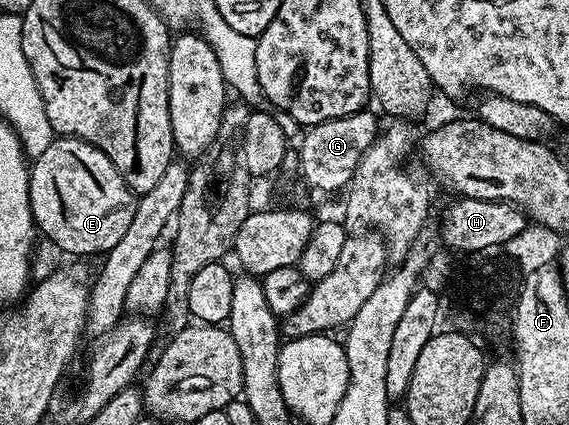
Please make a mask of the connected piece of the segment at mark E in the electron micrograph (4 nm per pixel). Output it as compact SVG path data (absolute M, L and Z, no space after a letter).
M65 136L55 137L52 144L48 144L48 148L44 148L44 152L40 152L40 156L33 159L30 166L30 211L34 217L34 225L39 231L42 230L63 250L64 253L70 254L66 256L86 256L82 254L98 254L105 255L107 250L116 248L120 236L124 236L128 224L132 224L132 216L136 212L136 195L134 191L129 190L126 181L120 176L120 172L116 168L116 164L112 164L112 160L108 160L108 156L104 156L104 152L100 152L100 148L96 148L92 144L88 144L79 138L67 138Z

